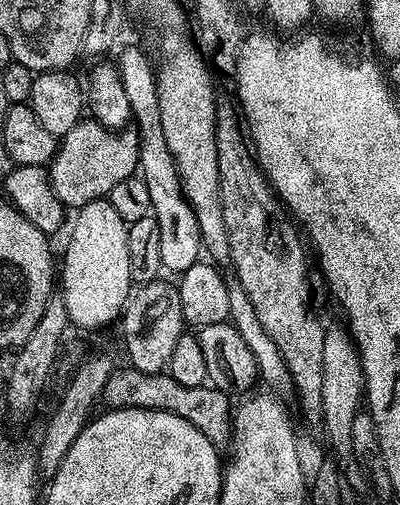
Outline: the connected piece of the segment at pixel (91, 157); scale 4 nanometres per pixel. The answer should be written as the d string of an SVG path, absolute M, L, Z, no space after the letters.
M82 118L71 130L67 130L65 136L60 137L57 145L57 153L53 155L47 171L49 181L53 187L55 198L64 204L66 209L76 210L87 202L108 197L111 190L115 190L118 182L123 182L123 178L134 175L138 171L137 149L139 147L139 137L133 130L110 130L92 118Z

